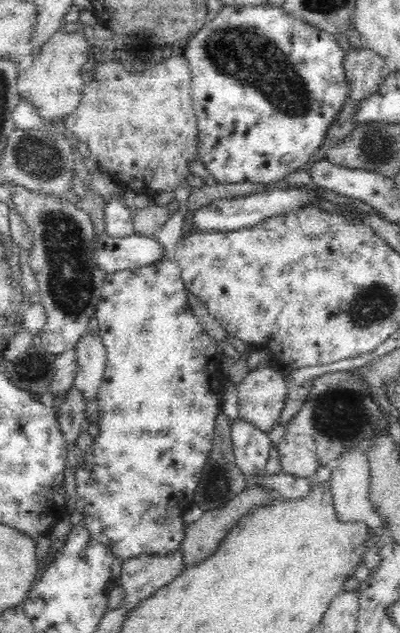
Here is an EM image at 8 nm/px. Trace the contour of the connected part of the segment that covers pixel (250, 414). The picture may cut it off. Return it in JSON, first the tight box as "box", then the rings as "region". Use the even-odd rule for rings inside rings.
{"box":[238,366,288,433],"region":[[[270,366],[255,369],[240,382],[238,388],[238,416],[254,424],[265,433],[279,424],[288,391],[283,377]]]}

